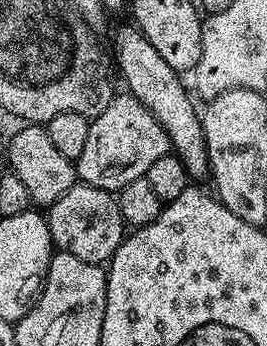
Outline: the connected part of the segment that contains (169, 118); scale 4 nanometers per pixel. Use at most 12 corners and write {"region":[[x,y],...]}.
{"region":[[133,24],[112,62],[194,180],[209,175],[200,110]]}

